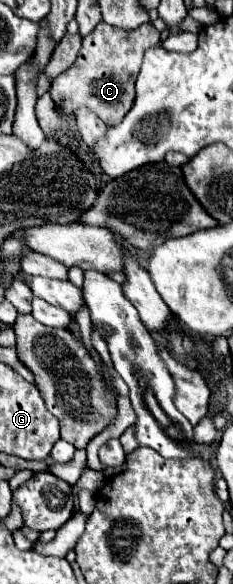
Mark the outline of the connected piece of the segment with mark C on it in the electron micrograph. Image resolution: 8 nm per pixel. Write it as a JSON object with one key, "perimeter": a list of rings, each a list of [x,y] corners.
{"perimeter":[[[101,21],[89,35],[85,35],[77,61],[53,79],[49,89],[53,103],[63,115],[75,115],[77,109],[87,107],[109,127],[117,125],[133,105],[135,79],[143,63],[143,53],[155,45],[159,45],[159,31],[151,23],[133,31],[123,31]]]}

